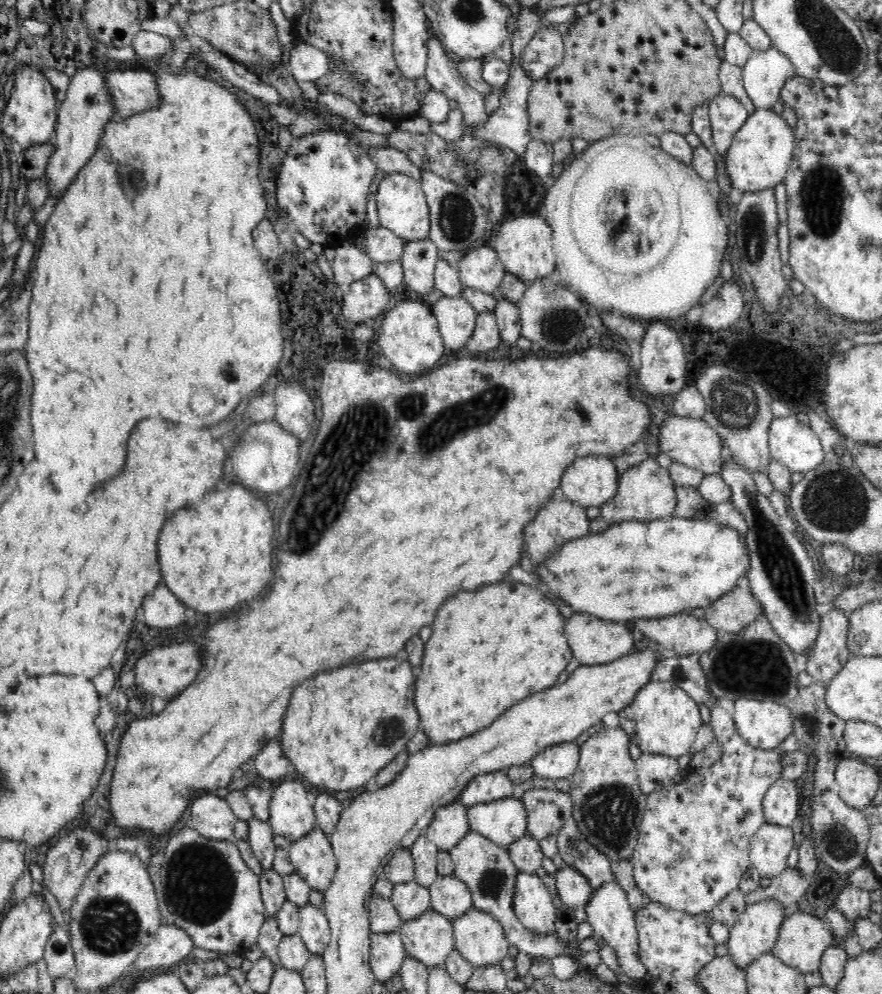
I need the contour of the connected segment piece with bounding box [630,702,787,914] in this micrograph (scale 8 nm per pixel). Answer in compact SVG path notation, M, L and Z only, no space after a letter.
M720 704L712 706L709 724L722 747L722 756L712 764L712 772L694 770L684 782L676 782L668 789L647 795L637 846L630 859L636 887L644 893L646 901L686 914L709 913L724 897L739 888L740 880L751 864L751 837L766 823L762 811L763 796L781 778L781 756L787 753L778 748L764 750L750 746L737 733L730 706L726 704L728 708L722 708Z

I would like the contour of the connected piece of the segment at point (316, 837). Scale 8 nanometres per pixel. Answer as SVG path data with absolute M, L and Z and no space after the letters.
M316 828L288 847L294 873L308 883L310 889L324 893L337 870L337 861L326 832Z

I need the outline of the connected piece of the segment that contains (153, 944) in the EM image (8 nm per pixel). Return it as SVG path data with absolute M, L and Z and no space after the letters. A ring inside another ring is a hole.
M165 923L158 928L153 940L142 950L128 972L133 977L150 970L166 969L176 965L193 952L194 941L175 924Z

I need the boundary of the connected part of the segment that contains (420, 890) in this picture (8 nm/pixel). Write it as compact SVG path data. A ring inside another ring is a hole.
M415 881L395 885L390 899L404 922L432 909L430 892Z

